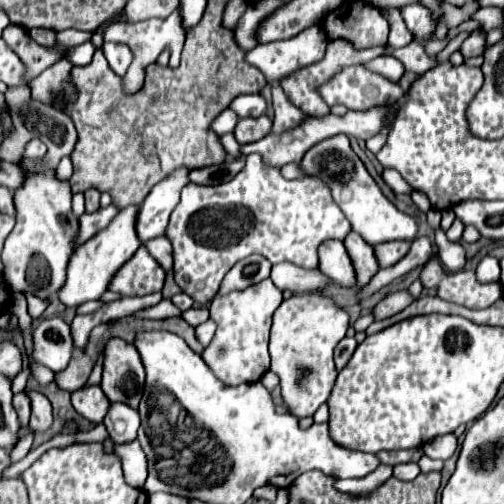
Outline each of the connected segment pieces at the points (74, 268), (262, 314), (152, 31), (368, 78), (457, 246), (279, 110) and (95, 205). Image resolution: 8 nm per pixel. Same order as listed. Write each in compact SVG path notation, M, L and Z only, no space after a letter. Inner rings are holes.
M129 205L123 211L115 215L115 219L101 229L95 237L85 241L83 245L75 247L75 253L71 255L71 261L67 263L67 277L63 287L59 289L59 299L67 307L77 307L85 301L99 299L107 291L107 281L115 275L115 271L131 259L131 255L139 249L141 241L135 231L135 221L137 221L139 205Z
M271 279L249 285L243 291L215 295L209 305L209 319L217 323L217 329L211 343L203 349L201 359L207 361L207 367L215 373L219 381L233 387L241 383L253 383L259 381L261 375L269 369L269 331L273 313L281 301L283 295Z
M175 11L171 17L167 19L145 19L139 23L111 23L105 27L103 31L103 41L115 41L115 43L123 43L133 51L133 61L127 69L127 73L123 75L123 89L127 94L134 94L143 87L145 81L145 69L159 57L159 53L163 49L171 49L171 57L169 57L169 67L177 67L179 65L179 55L183 49L183 41L185 41L185 31L181 27L181 17L179 11Z
M363 65L347 67L323 85L323 99L329 107L341 103L347 109L369 111L373 107L393 105L399 97L403 97L399 85L363 69Z
M441 229L435 231L435 243L439 249L439 259L445 271L461 271L465 265L465 249L461 243L451 243Z
M277 85L273 87L273 111L275 111L273 131L277 131L277 133L299 125L303 121L303 117L305 117L305 113L301 113L299 109L293 109L289 99L281 91L281 87L277 87Z
M95 189L85 191L85 211L87 213L93 213L99 209L99 197L101 197L101 193Z

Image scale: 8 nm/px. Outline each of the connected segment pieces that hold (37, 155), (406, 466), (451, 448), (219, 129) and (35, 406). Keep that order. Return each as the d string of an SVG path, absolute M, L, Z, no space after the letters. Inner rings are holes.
M31 139L23 151L21 161L23 159L41 159L41 157L45 157L45 153L47 153L47 147L39 139Z
M399 463L393 467L393 477L401 481L411 481L419 475L419 465L417 463Z
M449 433L449 435L443 435L443 437L435 437L433 441L429 441L427 445L423 445L423 451L425 455L433 457L433 459L449 459L457 449L457 437L455 433Z
M225 109L223 113L219 113L219 115L213 119L213 123L211 123L211 131L219 133L219 135L233 133L237 121L239 121L239 119L235 117L235 113L231 113L231 109Z
M25 391L29 401L31 401L31 419L29 419L29 427L33 431L45 431L51 427L53 415L51 415L51 403L49 399L39 393L39 391Z

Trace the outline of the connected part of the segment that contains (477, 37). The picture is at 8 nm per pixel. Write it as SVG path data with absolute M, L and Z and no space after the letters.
M475 31L471 37L467 37L463 41L463 45L459 47L463 59L469 59L469 57L479 57L483 55L485 51L485 35L481 35L479 31Z

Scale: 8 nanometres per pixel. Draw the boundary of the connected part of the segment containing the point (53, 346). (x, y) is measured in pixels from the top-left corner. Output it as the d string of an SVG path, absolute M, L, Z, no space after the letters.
M61 317L41 319L35 325L31 337L33 337L31 357L35 363L53 371L61 371L67 367L73 349L73 337L69 325Z

